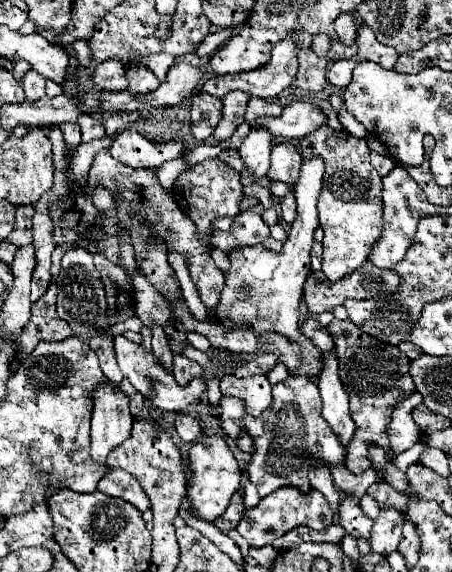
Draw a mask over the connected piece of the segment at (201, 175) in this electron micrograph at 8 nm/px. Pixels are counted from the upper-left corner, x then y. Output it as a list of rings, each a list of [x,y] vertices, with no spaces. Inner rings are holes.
[[[209,158],[201,164],[195,164],[195,166],[183,170],[171,188],[171,196],[179,204],[181,212],[185,212],[185,216],[189,216],[195,222],[195,226],[199,230],[199,238],[207,246],[211,246],[209,244],[211,220],[221,218],[221,216],[237,216],[239,214],[239,202],[243,198],[243,186],[239,184],[239,172],[237,170],[227,166],[219,158]]]

